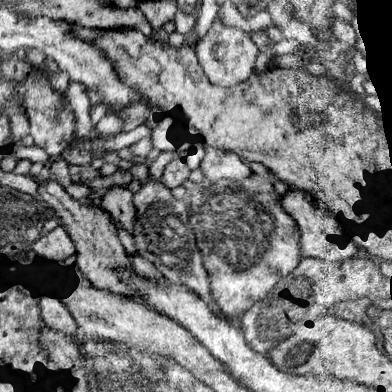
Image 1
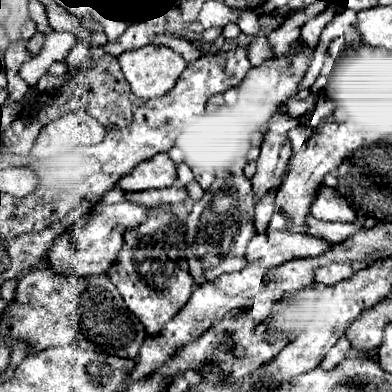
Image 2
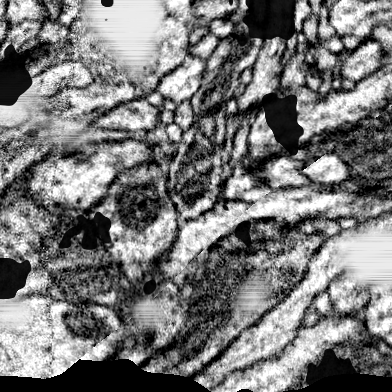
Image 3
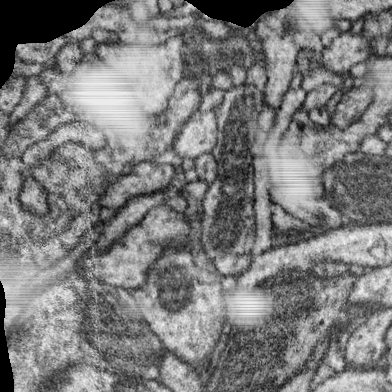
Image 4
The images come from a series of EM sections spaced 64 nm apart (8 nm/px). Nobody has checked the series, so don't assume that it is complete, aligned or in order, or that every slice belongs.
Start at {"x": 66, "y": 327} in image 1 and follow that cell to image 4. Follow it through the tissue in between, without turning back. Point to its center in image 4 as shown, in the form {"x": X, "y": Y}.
{"x": 325, "y": 271}

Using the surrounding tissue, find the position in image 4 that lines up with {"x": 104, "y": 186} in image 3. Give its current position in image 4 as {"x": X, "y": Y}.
{"x": 137, "y": 267}

